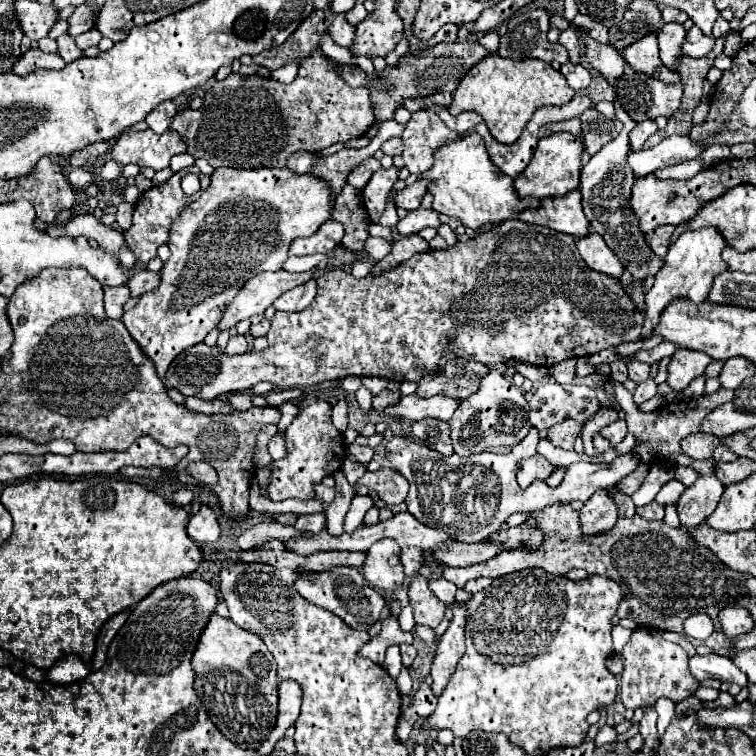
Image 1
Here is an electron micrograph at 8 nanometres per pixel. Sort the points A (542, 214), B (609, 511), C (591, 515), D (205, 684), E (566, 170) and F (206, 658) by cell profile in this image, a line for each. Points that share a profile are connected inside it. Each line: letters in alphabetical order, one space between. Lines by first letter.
A
B C
D F
E

